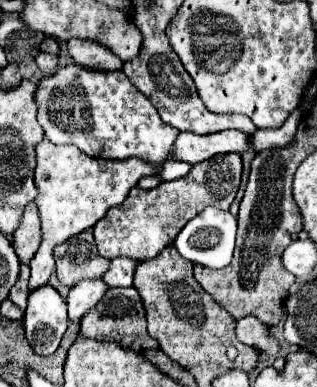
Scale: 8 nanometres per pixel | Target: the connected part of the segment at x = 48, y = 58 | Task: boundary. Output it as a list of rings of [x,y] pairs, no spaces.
[[[39,52],[39,56],[35,58],[35,62],[41,68],[41,72],[45,72],[45,74],[53,74],[57,70],[57,56],[55,54]]]

